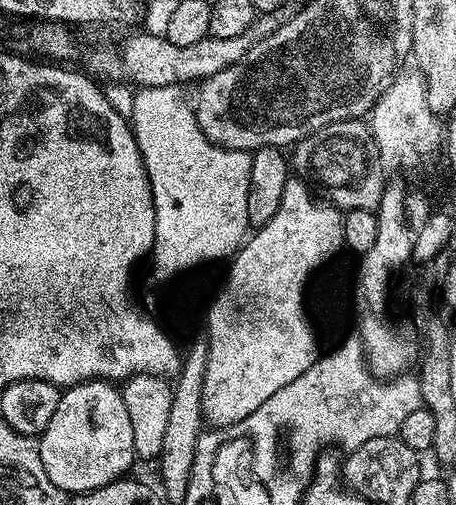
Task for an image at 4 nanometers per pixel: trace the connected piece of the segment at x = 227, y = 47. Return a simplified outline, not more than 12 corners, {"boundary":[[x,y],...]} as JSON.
{"boundary":[[277,29],[206,36],[187,48],[160,33],[118,50],[97,46],[80,65],[94,79],[137,88],[204,80],[245,57]]}

